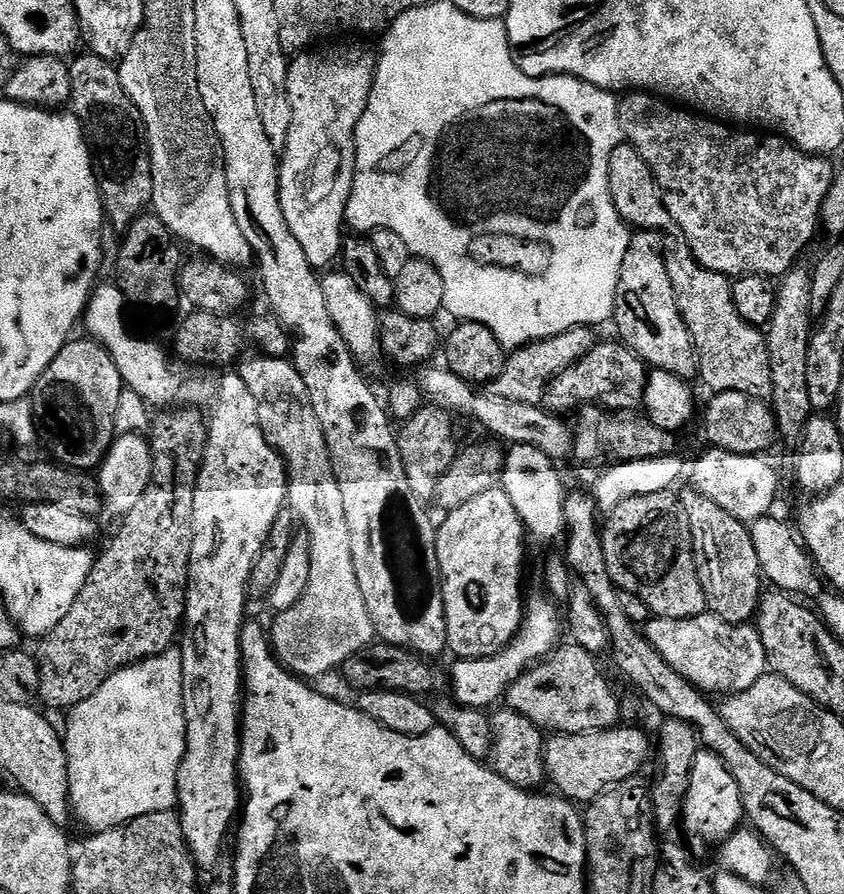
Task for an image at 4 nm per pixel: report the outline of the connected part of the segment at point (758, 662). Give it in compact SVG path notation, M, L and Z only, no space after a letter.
M703 612L701 616L675 620L653 618L643 625L642 631L648 641L670 662L684 680L705 694L717 692L720 698L750 690L758 678L766 675L768 659L762 646L762 638L751 623L728 624L722 618Z

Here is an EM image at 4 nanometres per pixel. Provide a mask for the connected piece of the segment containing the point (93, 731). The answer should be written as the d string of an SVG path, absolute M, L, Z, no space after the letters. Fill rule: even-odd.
M173 646L167 652L151 656L148 660L139 660L128 668L118 670L86 698L78 706L74 706L67 713L68 728L62 733L66 758L68 759L68 803L73 817L76 816L89 829L89 833L105 832L111 828L122 826L134 818L142 818L142 814L154 814L155 812L170 812L177 807L176 803L176 779L178 778L178 766L184 757L186 750L186 714L184 713L184 679L182 678L182 654L180 648Z

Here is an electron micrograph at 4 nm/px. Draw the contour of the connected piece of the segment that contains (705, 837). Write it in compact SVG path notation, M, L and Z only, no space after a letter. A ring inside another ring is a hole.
M707 750L697 752L694 766L690 770L690 786L684 799L682 828L704 844L720 846L729 836L733 836L738 831L741 827L740 820L744 819L742 794L738 790L738 782L734 782L734 774L726 770L718 754Z

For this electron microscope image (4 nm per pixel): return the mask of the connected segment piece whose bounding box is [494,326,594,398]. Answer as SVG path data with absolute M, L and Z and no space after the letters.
M574 326L557 336L535 340L533 344L526 344L523 348L515 349L507 357L505 368L494 381L496 395L513 398L543 397L544 391L548 389L548 384L555 376L562 374L562 370L574 366L574 362L581 360L592 349L594 343L592 332L591 327Z

